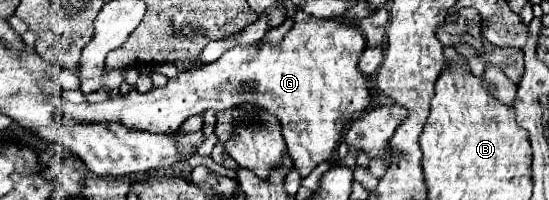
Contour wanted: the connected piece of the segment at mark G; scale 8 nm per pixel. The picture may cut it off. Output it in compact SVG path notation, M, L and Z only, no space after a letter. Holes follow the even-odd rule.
M312 17L296 21L280 45L238 45L226 51L218 61L202 69L180 71L178 77L170 79L164 87L152 85L146 93L132 89L126 97L118 93L114 99L82 105L70 103L62 95L50 95L50 99L56 105L56 119L80 123L120 121L130 129L148 133L176 133L188 117L206 109L224 111L242 103L258 103L282 121L282 135L294 169L304 179L320 163L332 161L344 129L370 109L366 77L358 69L364 47L366 43L358 27L336 19ZM242 83L254 83L256 91L238 93Z

